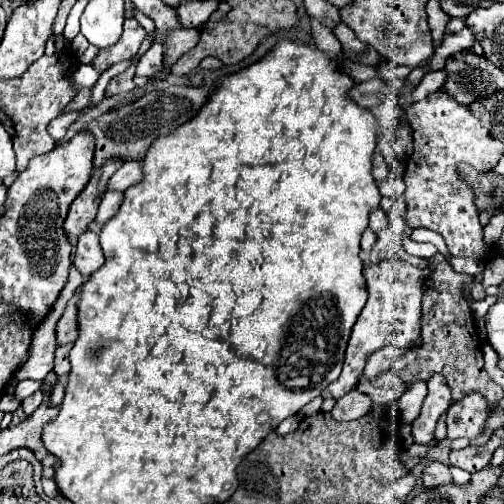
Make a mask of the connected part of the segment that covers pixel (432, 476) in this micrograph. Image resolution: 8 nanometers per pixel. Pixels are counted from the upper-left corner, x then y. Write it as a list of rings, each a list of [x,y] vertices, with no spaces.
[[[430,463],[430,465],[426,467],[422,479],[424,479],[424,485],[426,485],[428,489],[436,489],[436,487],[440,487],[440,485],[450,483],[450,481],[452,481],[452,475],[450,475],[450,471],[448,471],[446,465],[442,465],[442,463]]]

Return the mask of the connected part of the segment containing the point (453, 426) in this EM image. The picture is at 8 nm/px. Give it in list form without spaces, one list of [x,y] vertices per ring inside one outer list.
[[[470,393],[464,399],[452,403],[446,413],[448,439],[480,437],[492,409],[494,407],[480,393]]]

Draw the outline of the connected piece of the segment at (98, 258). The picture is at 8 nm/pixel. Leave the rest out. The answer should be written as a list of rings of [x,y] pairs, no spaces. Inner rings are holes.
[[[86,231],[78,239],[76,247],[76,257],[74,257],[74,267],[88,279],[94,271],[98,271],[106,263],[102,247],[98,243],[98,235],[92,231]]]

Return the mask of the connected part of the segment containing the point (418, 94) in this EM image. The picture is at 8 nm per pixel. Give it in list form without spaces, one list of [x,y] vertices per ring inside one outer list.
[[[440,69],[440,71],[426,73],[426,75],[422,77],[420,85],[418,85],[410,95],[402,97],[402,99],[400,99],[400,103],[402,103],[402,105],[406,105],[406,103],[412,103],[412,101],[420,101],[420,99],[424,99],[428,93],[434,93],[436,89],[440,89],[440,85],[442,85],[442,83],[446,83],[444,79],[446,79],[446,73],[444,73],[442,69]]]

